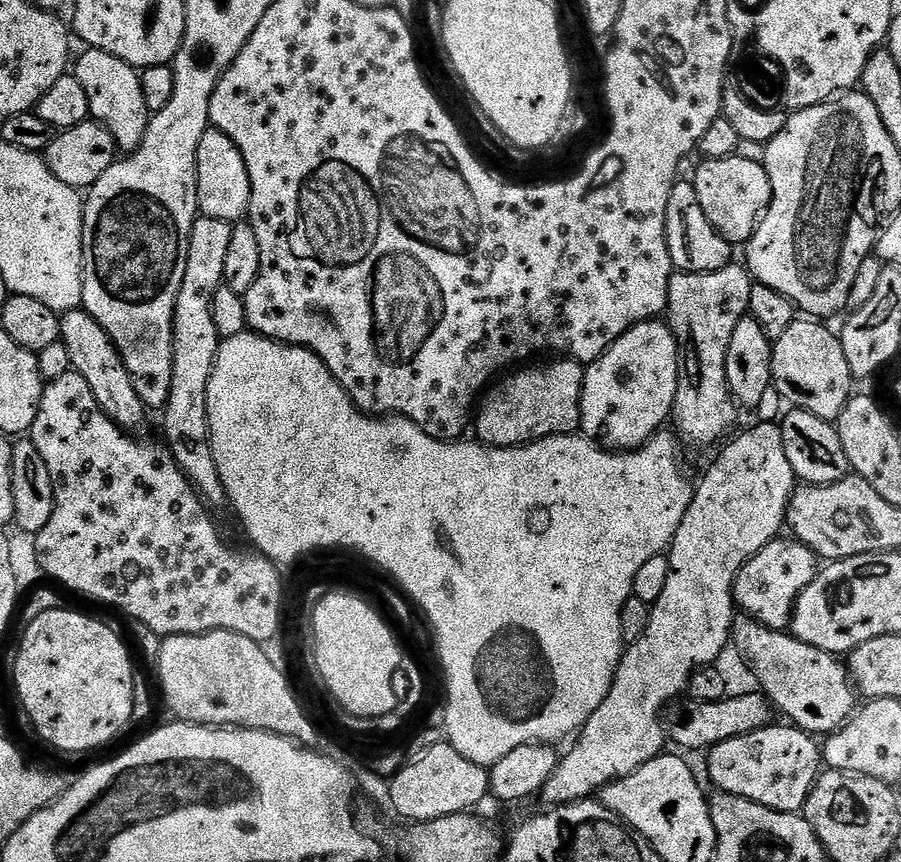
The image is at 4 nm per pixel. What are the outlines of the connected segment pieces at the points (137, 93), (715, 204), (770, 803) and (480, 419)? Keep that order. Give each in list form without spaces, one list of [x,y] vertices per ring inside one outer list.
[[[88,48],[77,60],[75,57],[74,74],[78,82],[82,82],[86,98],[90,98],[91,119],[106,130],[110,130],[121,153],[133,152],[142,142],[150,119],[146,98],[142,98],[140,72],[122,62],[122,58],[114,58],[108,52],[97,48]]]
[[[727,156],[726,158],[714,158],[713,160],[701,159],[700,165],[696,168],[696,176],[691,177],[692,185],[698,190],[698,203],[702,206],[702,211],[706,218],[710,218],[710,226],[722,234],[728,243],[733,246],[747,245],[749,238],[754,235],[756,228],[760,225],[760,219],[768,210],[768,205],[772,203],[772,187],[770,178],[766,174],[763,164],[750,162],[741,156]]]
[[[776,727],[760,728],[757,732],[730,738],[726,742],[718,742],[712,748],[707,749],[708,776],[712,779],[713,789],[729,792],[738,798],[746,798],[750,802],[758,802],[762,806],[779,812],[799,813],[822,771],[822,748],[809,733],[801,728]]]
[[[556,358],[553,360],[556,360],[553,364],[544,364],[541,368],[521,367],[516,370],[521,370],[521,372],[513,371],[508,374],[513,374],[513,376],[505,375],[499,381],[501,384],[497,388],[492,386],[487,389],[486,395],[479,401],[478,411],[474,416],[475,439],[479,443],[489,444],[492,448],[517,448],[520,444],[533,444],[534,441],[547,436],[570,436],[579,429],[580,399],[582,398],[582,386],[584,385],[585,365],[581,364],[579,360],[571,358]]]

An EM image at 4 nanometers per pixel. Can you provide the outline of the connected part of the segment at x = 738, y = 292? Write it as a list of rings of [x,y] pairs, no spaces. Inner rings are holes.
[[[739,262],[702,274],[673,271],[670,278],[666,323],[680,351],[678,394],[671,419],[674,424],[676,420],[675,431],[692,444],[723,441],[729,435],[728,427],[736,420],[738,405],[732,399],[726,382],[726,350],[734,334],[734,326],[738,326],[742,317],[749,315],[753,283],[747,267]]]

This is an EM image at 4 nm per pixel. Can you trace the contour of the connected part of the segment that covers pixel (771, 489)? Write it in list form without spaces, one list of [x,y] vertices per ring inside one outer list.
[[[756,422],[753,425],[741,436],[733,435],[723,445],[725,448],[721,450],[720,457],[705,470],[700,484],[698,480],[695,485],[682,526],[678,526],[667,553],[670,578],[666,578],[666,590],[662,590],[662,598],[651,605],[642,638],[627,645],[616,671],[616,680],[610,686],[610,694],[606,694],[602,706],[594,710],[592,717],[571,741],[572,749],[557,759],[556,769],[542,789],[542,797],[548,803],[545,805],[575,804],[577,800],[595,797],[607,784],[626,778],[661,755],[666,745],[662,723],[666,705],[687,689],[688,679],[697,668],[715,665],[724,647],[729,647],[734,619],[732,588],[736,585],[736,576],[751,556],[781,535],[788,515],[788,503],[798,487],[790,458],[786,458],[786,446],[782,446],[779,423]]]

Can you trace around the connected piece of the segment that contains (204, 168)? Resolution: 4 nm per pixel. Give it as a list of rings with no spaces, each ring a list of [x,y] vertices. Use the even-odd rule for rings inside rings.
[[[214,127],[202,134],[202,142],[198,142],[198,158],[196,159],[196,177],[198,178],[199,215],[206,218],[218,218],[229,222],[240,222],[247,217],[250,206],[250,174],[246,170],[246,162],[242,158],[242,150],[226,134]]]

